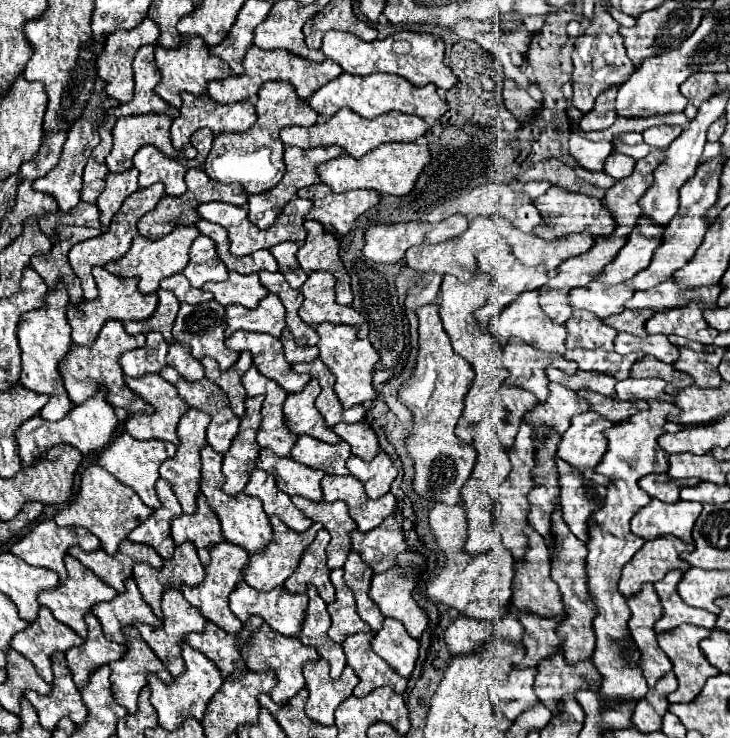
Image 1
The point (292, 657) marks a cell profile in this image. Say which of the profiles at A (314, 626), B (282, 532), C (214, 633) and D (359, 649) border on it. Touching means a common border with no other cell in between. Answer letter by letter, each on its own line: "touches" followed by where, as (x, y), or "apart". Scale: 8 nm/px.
A: touches (310, 647)
B: apart
C: touches (248, 644)
D: apart

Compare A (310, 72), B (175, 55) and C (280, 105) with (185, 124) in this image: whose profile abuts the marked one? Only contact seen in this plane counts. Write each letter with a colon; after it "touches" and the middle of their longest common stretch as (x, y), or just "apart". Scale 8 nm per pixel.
A: touches (226, 103)
B: touches (189, 93)
C: touches (242, 131)

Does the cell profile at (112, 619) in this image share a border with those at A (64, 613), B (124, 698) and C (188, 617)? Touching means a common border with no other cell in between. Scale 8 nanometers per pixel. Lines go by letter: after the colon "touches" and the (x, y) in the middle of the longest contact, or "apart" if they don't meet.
A: touches (103, 601)
B: touches (125, 634)
C: touches (149, 625)

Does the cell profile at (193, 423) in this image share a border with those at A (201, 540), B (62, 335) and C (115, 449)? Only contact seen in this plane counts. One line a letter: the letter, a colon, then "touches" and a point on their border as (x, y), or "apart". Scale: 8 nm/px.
A: touches (196, 507)
B: apart
C: touches (165, 461)

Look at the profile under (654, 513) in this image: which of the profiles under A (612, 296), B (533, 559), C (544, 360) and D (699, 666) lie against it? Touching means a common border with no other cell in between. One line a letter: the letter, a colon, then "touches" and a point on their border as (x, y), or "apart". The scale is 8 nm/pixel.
A: apart
B: apart
C: apart
D: apart

